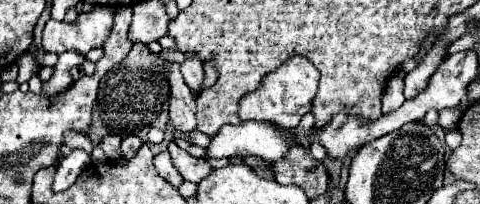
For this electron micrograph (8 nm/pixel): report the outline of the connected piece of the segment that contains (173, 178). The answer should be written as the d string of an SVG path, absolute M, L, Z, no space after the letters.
M167 152L155 154L153 164L155 164L155 168L157 168L159 176L163 176L163 178L165 178L169 184L173 184L175 188L179 188L179 186L181 186L183 178L181 178L181 174L175 170L175 166L171 164L171 158L169 158L169 154L167 154Z

